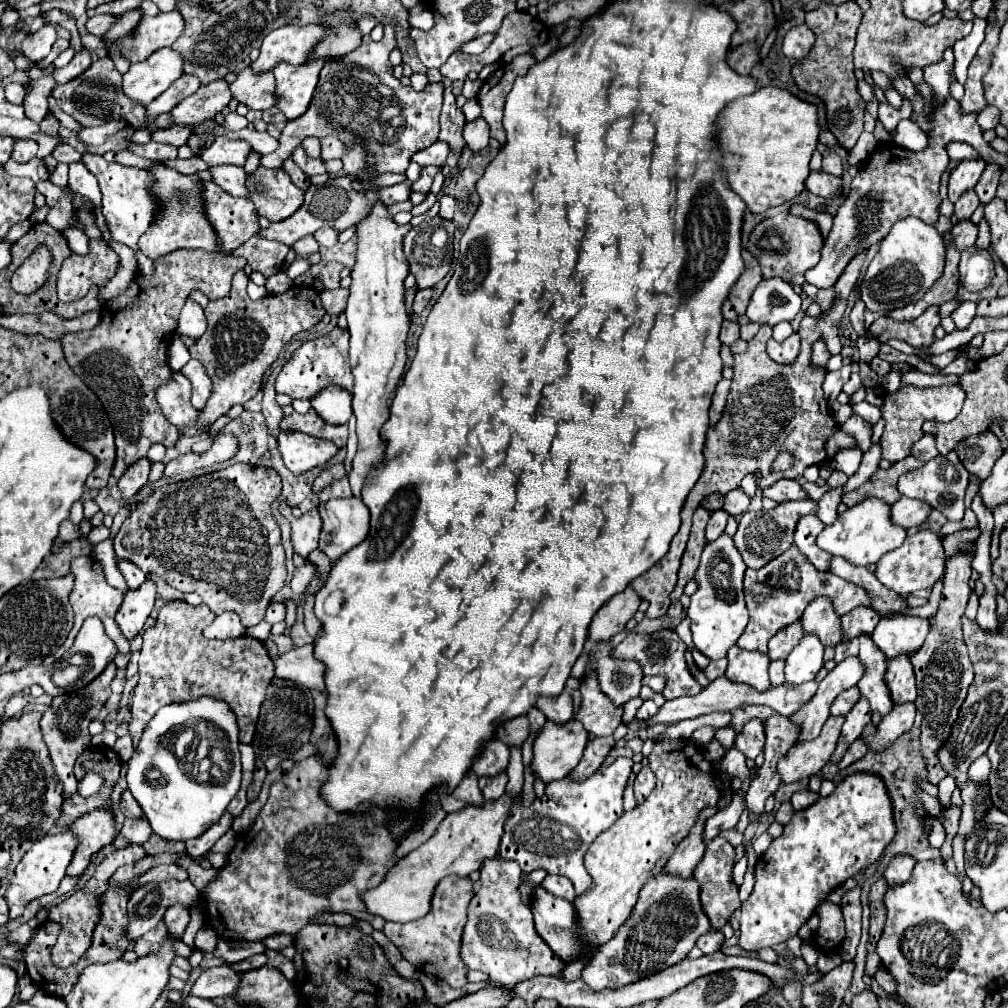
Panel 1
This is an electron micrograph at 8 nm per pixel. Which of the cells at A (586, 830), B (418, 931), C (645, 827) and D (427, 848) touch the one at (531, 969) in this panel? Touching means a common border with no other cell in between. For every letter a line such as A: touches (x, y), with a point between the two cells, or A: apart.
A: touches (512, 860)
B: touches (462, 933)
C: touches (562, 969)
D: touches (487, 860)

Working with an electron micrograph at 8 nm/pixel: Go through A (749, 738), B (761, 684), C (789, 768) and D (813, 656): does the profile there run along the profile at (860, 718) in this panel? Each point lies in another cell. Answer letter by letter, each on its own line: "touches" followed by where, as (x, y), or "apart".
A: apart
B: apart
C: touches (837, 740)
D: apart

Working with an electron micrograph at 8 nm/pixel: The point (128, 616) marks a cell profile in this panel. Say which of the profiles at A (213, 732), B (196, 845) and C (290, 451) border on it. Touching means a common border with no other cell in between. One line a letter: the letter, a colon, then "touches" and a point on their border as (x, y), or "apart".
A: apart
B: apart
C: apart

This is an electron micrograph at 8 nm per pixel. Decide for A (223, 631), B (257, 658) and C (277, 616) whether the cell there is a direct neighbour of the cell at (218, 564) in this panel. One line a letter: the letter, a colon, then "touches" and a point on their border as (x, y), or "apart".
A: touches (236, 614)
B: touches (209, 607)
C: touches (266, 610)

